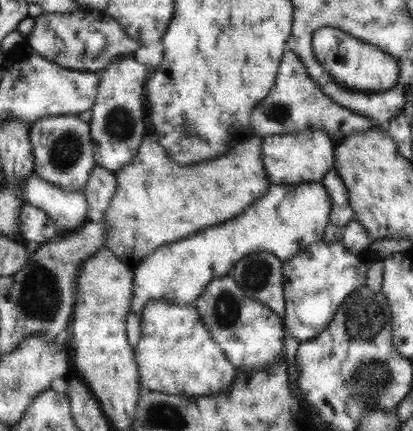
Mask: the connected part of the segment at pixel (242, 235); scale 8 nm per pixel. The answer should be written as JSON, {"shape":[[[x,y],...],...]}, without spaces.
{"shape":[[[321,181],[297,186],[270,184],[241,215],[155,249],[134,268],[133,296],[126,315],[126,334],[131,347],[141,337],[145,303],[165,300],[178,305],[195,304],[213,280],[226,276],[230,268],[252,252],[269,252],[285,262],[323,239],[330,212],[331,198]]]}

